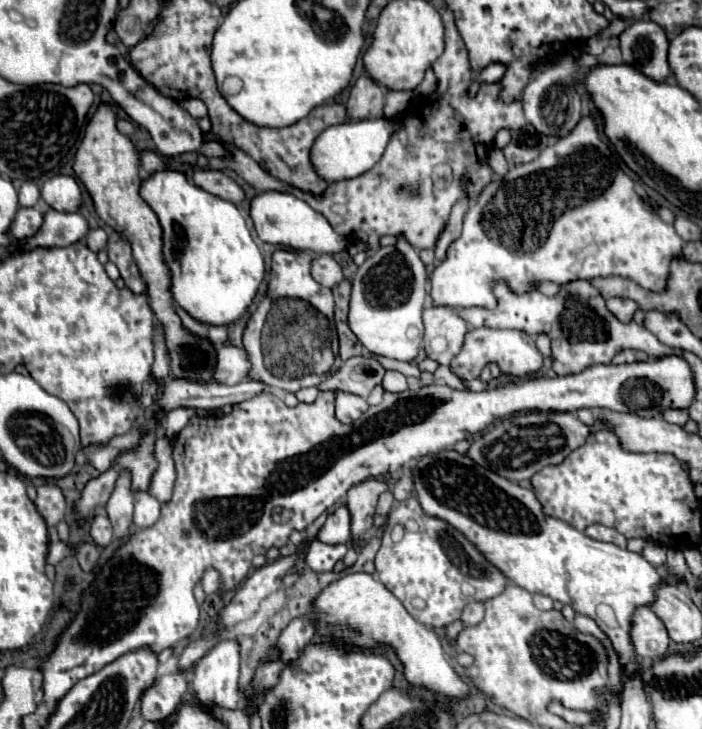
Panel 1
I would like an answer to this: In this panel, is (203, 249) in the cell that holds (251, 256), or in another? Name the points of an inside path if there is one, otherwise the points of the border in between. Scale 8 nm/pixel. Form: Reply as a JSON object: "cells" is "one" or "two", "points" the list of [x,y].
{"cells":"one","points":[[227,256]]}

